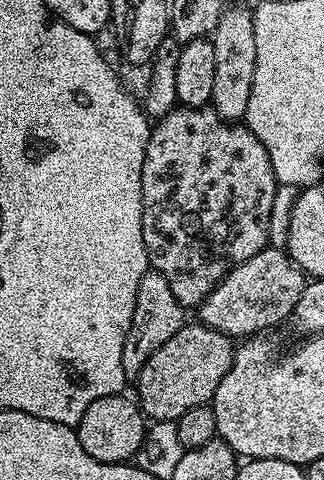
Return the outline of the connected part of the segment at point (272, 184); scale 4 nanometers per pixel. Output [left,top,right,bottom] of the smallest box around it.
[142,105,278,307]

